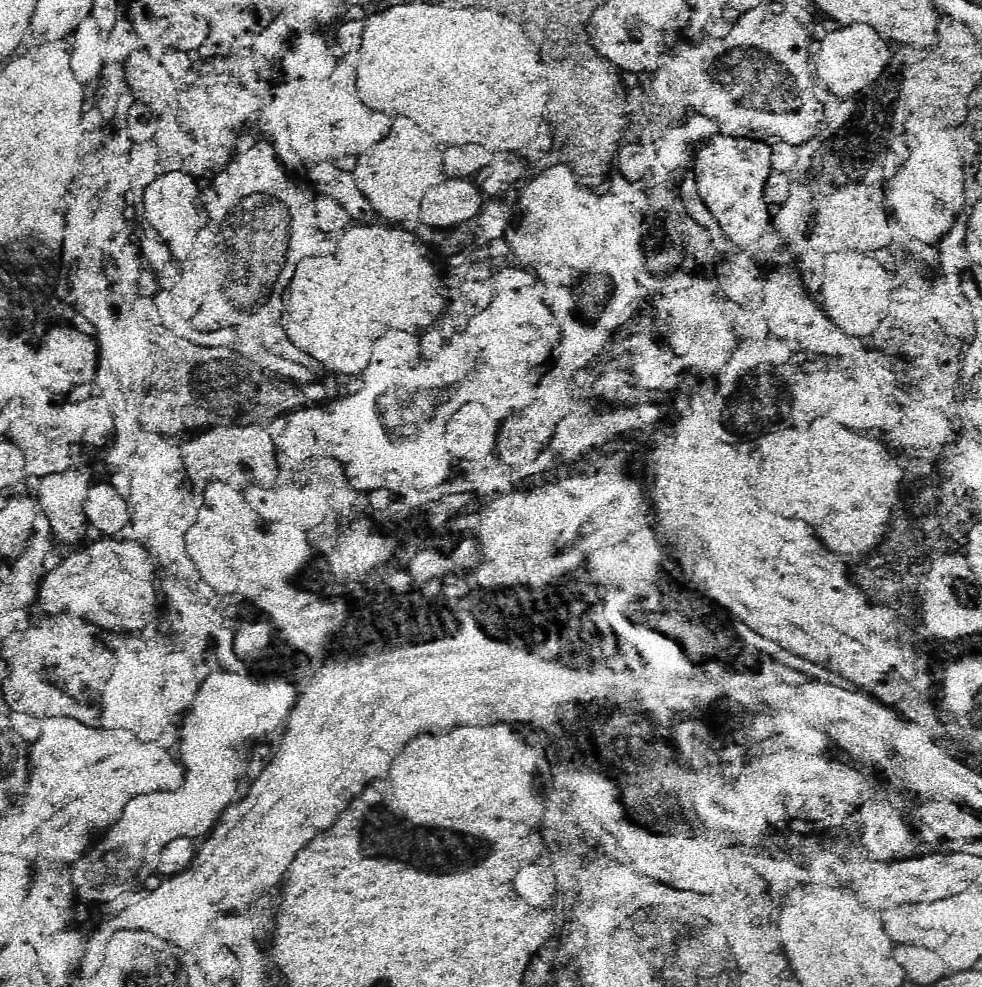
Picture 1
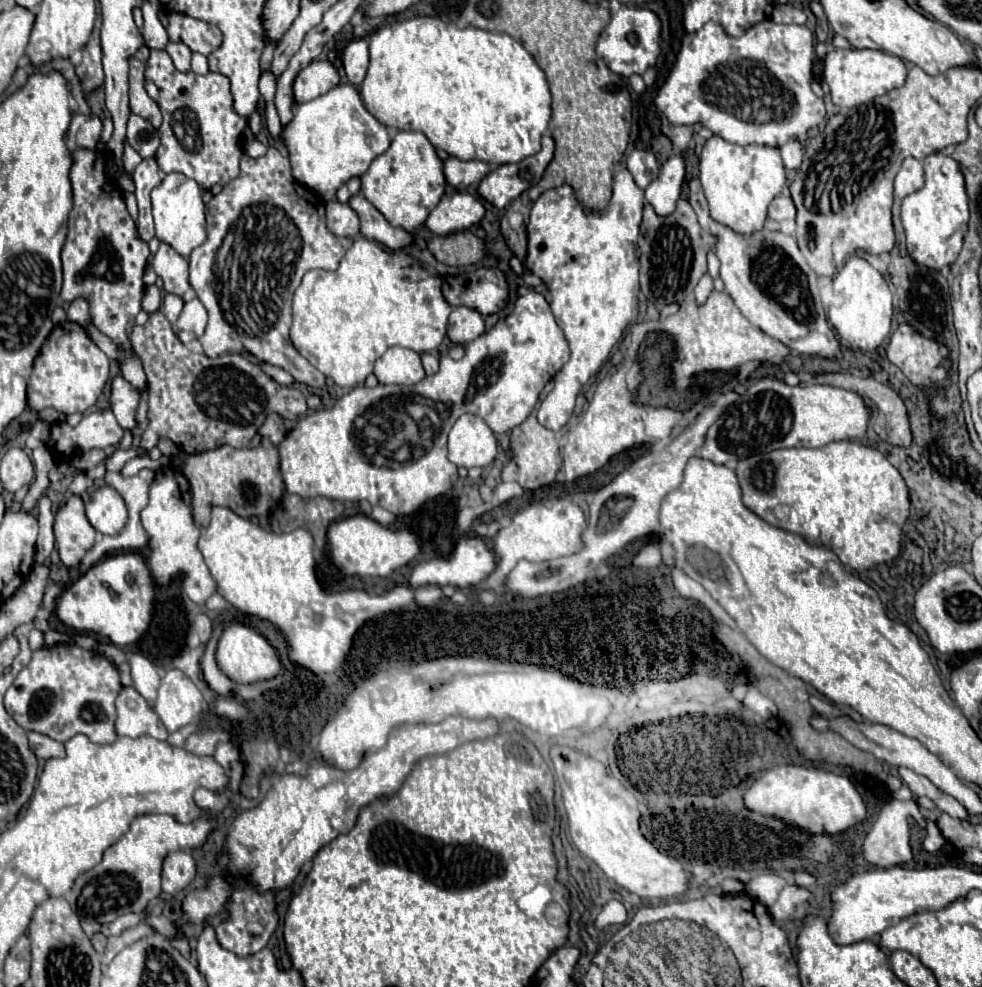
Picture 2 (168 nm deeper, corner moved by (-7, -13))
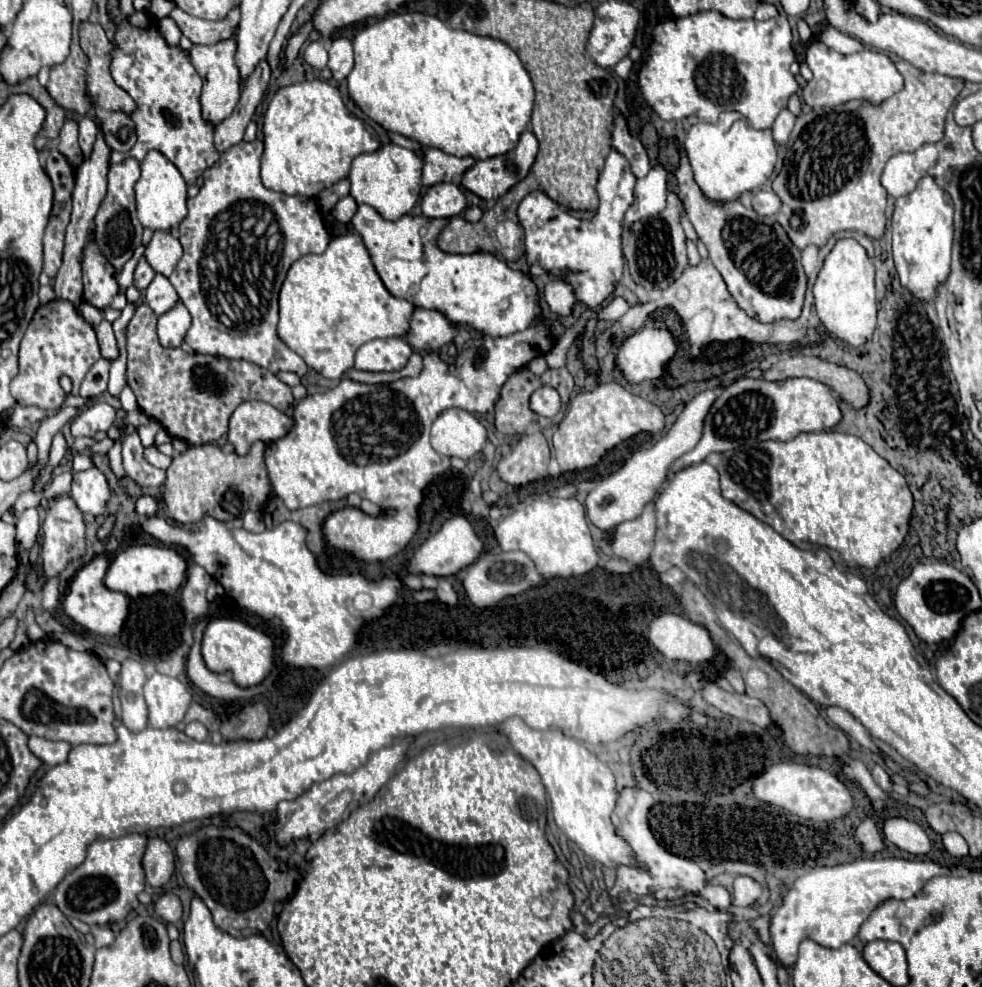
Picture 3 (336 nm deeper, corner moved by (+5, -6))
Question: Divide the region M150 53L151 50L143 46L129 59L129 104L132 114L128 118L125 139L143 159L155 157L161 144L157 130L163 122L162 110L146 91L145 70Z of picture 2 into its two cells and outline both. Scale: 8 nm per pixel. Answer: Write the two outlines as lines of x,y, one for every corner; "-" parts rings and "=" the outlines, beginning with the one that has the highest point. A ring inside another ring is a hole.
143,46
129,59
129,104
132,113
150,121
158,130
163,122
162,110
146,91
145,70
150,53
=
135,113
130,114
128,118
125,139
143,159
155,157
161,144
159,133
152,123

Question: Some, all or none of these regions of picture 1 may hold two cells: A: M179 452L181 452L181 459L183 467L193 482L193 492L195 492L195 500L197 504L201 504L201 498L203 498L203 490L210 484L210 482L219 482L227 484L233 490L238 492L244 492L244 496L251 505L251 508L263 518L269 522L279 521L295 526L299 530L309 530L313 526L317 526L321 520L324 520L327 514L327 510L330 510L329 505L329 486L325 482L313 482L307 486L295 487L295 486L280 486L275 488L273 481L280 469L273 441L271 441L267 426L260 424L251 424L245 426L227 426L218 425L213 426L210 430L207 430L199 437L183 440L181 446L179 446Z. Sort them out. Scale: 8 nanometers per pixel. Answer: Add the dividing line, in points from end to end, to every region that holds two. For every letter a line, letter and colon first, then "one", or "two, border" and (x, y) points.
A: two, border (274, 488), (252, 485), (244, 493)

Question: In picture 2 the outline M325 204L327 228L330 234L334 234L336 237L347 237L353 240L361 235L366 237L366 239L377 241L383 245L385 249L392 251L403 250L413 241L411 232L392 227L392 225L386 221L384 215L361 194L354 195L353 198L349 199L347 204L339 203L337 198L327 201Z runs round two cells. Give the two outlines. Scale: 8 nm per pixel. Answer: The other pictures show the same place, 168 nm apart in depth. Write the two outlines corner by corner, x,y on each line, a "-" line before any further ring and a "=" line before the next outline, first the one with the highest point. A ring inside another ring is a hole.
354,195
353,198
349,199
347,205
358,215
359,234
366,239
377,241
385,249
392,251
403,250
413,241
411,232
392,227
384,215
363,195
=
337,198
325,202
326,204
326,225
330,234
336,237
347,237
353,240
360,236
359,218
352,208
339,203

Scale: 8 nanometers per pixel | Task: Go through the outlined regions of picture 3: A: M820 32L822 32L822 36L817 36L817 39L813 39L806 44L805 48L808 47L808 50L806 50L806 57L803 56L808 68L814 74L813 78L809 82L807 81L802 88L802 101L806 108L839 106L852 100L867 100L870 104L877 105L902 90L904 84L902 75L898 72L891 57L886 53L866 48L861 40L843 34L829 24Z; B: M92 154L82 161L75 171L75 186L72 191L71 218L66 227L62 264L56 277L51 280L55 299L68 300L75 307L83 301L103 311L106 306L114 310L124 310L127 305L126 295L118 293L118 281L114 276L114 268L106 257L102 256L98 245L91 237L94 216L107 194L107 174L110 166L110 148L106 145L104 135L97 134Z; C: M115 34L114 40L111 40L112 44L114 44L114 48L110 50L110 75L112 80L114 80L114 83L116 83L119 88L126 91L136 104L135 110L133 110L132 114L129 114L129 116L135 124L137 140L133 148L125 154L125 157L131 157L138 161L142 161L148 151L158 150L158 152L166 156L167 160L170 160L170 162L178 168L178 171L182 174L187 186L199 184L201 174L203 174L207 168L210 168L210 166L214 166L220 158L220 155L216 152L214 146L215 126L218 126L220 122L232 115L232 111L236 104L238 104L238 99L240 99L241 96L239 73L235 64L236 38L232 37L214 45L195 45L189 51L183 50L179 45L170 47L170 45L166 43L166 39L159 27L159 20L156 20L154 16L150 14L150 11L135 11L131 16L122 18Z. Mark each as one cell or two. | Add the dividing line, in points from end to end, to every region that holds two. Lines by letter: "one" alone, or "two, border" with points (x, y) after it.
A: two, border (817, 39), (844, 54), (853, 53), (865, 48)
B: two, border (90, 236), (83, 247), (81, 262), (83, 300)
C: two, border (189, 51), (190, 62), (202, 80), (199, 95), (200, 114), (205, 121), (214, 127)

